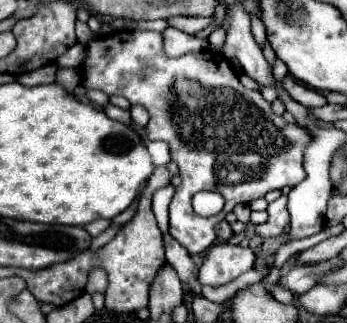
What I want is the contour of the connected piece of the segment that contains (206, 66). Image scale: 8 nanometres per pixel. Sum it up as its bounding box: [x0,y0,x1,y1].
[82,30,312,254]

